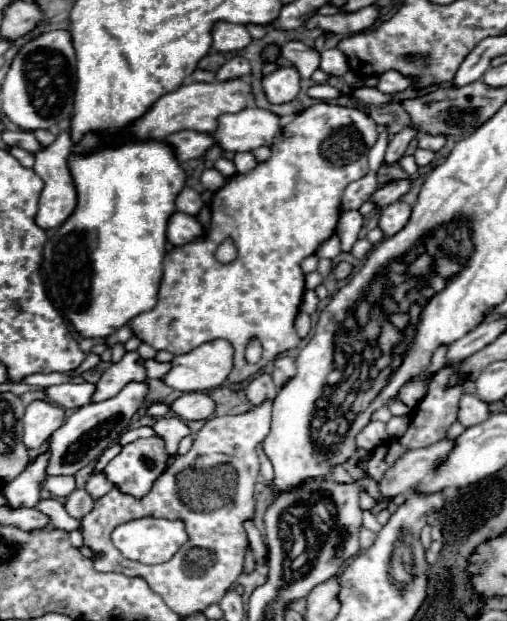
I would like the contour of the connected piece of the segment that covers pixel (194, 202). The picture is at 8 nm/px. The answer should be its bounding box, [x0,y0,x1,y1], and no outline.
[176,186,204,216]

